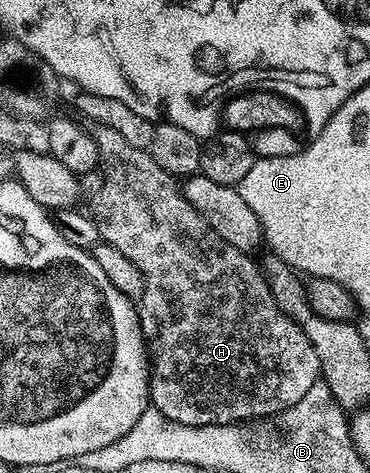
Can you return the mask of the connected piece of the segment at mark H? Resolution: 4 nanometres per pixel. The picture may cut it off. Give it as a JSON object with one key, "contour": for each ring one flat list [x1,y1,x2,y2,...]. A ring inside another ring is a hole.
{"contour":[[105,124,92,125,90,132,99,153,97,168,103,174,101,192,97,192,93,196,92,202,95,203,92,204,91,210,89,209,90,217,95,220,95,227,100,239,113,244,113,248,117,248,117,252,129,256,129,260,133,260,133,264,137,264,137,268,145,280,145,292,138,303,137,313,139,326,143,330,143,340,147,344,151,367,150,405,167,416,169,420,176,421,178,424,229,425,231,423,250,423,252,420,267,420,271,418,270,414,278,416,297,404,301,400,301,396,305,392,309,392,315,382,320,381,317,352,313,352,313,344,309,344,309,336,305,336,302,328,289,316,285,316,285,312,281,312,281,308,277,308,277,300,273,300,273,292,269,288,266,276,263,275,260,263,252,255,241,252,237,248,233,248,233,244,221,240,221,236,217,236,217,232,213,232,213,228,209,228,209,224,205,224,205,220,197,212,197,208,193,208,193,204,183,195,182,185,177,181,176,175,165,172,165,168,161,168,161,164,157,164,157,160,153,160,150,150,133,148,133,144,128,144,114,128,105,128]]}

